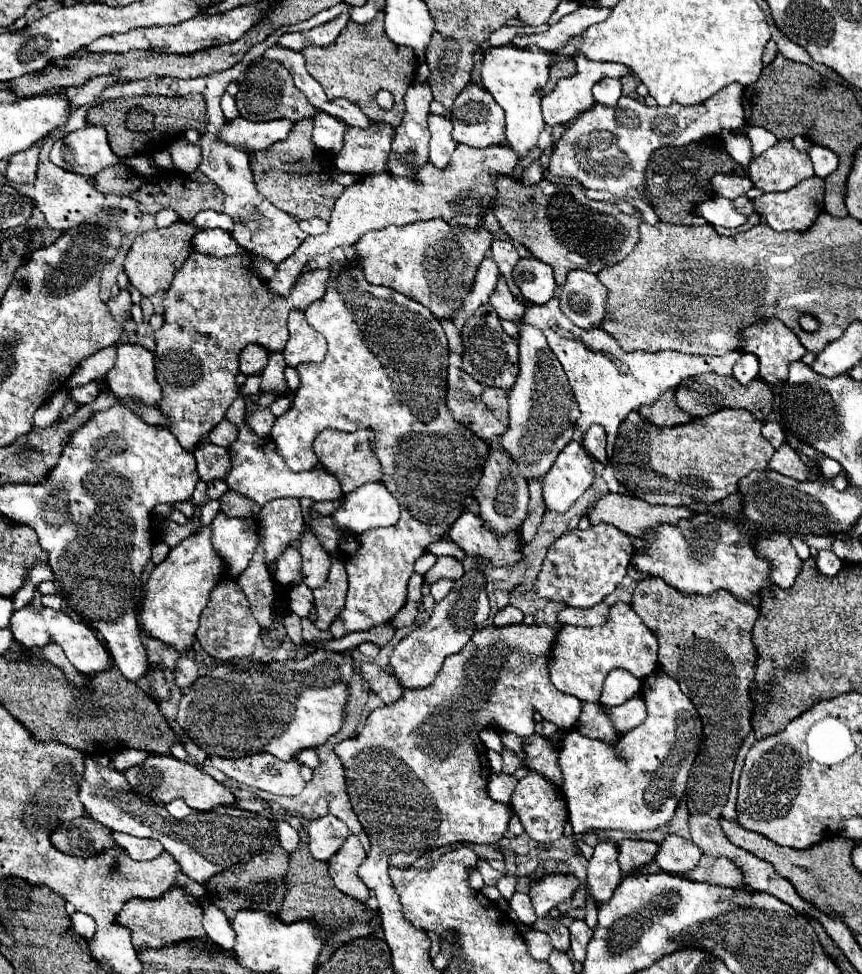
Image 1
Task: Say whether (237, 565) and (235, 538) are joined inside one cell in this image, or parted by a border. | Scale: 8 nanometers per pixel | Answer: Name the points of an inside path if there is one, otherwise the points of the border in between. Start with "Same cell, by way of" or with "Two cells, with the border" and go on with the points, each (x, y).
Same cell, by way of (232, 552)

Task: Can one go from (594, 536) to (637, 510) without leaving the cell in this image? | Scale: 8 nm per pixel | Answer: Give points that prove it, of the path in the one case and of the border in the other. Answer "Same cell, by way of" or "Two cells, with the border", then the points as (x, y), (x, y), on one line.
Two cells, with the border (591, 526), (600, 525), (601, 523), (614, 525), (617, 529), (620, 529), (623, 533), (626, 533), (630, 536)

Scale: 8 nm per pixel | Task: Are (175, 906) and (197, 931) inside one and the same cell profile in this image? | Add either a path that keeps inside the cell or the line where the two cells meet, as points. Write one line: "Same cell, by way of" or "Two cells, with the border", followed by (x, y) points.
Same cell, by way of (172, 918)

